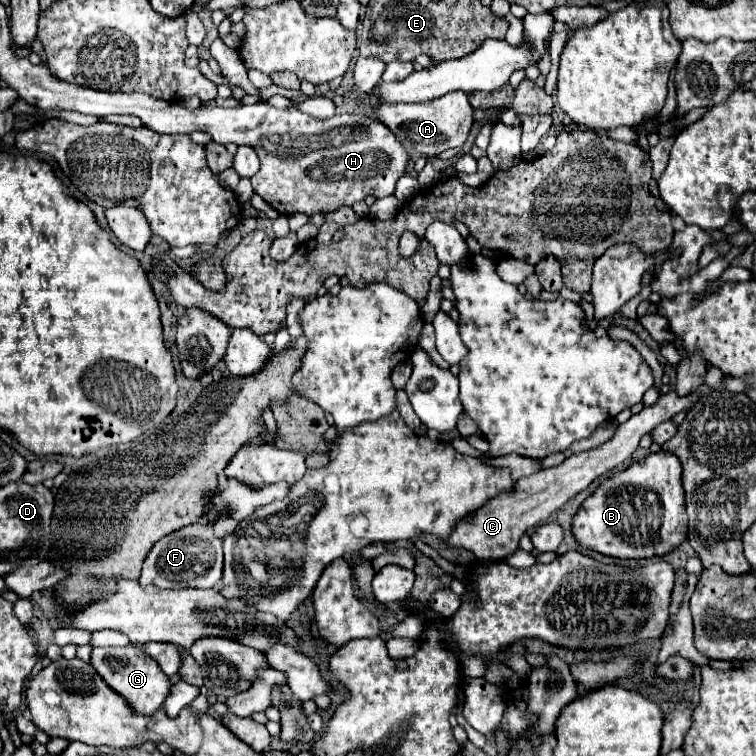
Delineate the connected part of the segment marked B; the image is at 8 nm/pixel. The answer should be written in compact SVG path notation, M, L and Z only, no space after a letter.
M668 451L650 453L644 461L632 463L628 469L608 477L582 505L572 521L572 535L580 547L614 559L650 559L674 551L688 535L688 517L684 507L682 467L676 455Z

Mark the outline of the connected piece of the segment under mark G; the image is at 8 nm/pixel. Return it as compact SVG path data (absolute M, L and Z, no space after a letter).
M138 645L94 647L90 665L110 685L112 691L124 697L124 701L138 715L152 715L158 711L170 693L170 679L160 671L160 667L156 667L156 663L152 663L152 659L148 659L148 655L144 655L144 651L140 651Z

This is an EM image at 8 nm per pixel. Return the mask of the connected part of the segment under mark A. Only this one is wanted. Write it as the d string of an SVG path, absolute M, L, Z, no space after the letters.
M452 91L426 103L380 103L372 109L372 113L382 123L386 123L386 127L400 139L400 143L408 151L416 151L428 157L434 157L446 149L462 147L474 123L474 109L468 103L468 95L462 91Z

